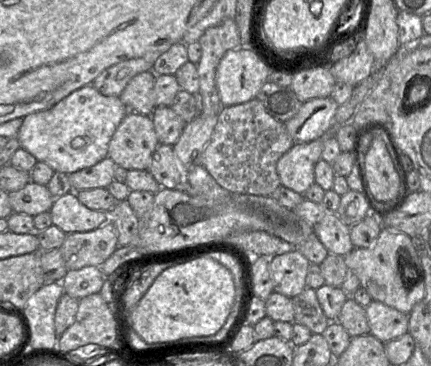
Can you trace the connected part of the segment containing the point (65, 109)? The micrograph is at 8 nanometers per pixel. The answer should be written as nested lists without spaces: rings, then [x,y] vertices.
[[[86,85],[50,109],[24,117],[16,137],[37,161],[46,163],[55,172],[71,174],[108,157],[110,140],[128,112],[119,97],[103,95],[93,85]]]

